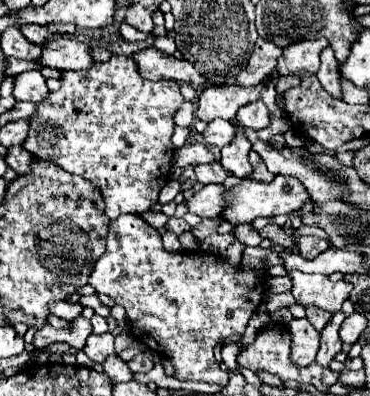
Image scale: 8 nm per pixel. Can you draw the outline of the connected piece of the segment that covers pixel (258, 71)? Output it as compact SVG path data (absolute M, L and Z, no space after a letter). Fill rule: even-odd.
M259 37L255 43L255 51L247 63L247 69L239 71L239 75L235 77L235 85L257 87L267 75L271 75L275 71L279 55L281 55L279 47L275 47L271 41Z

